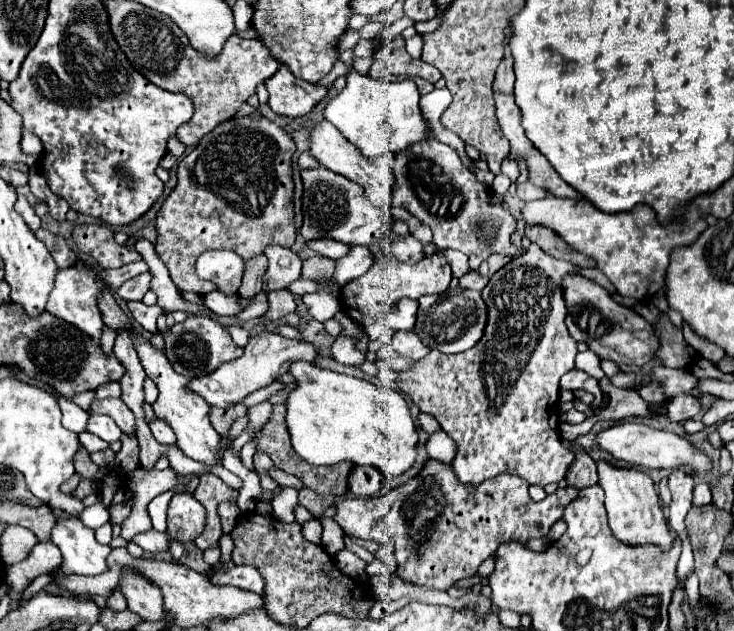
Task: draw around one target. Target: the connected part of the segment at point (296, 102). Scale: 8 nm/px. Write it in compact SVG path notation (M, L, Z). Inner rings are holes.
M285 65L265 83L269 91L269 107L277 115L303 117L327 95L325 87L297 79Z

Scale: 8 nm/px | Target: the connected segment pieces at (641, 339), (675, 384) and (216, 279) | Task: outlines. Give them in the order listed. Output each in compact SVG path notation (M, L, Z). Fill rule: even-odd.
M565 275L561 279L561 289L567 305L565 325L575 341L585 343L601 361L609 359L619 367L643 367L651 361L651 357L655 355L655 333L641 315L615 303L601 285L581 275Z
M655 365L651 369L651 381L647 381L639 395L649 405L665 405L671 397L693 391L699 385L699 379L691 373L691 369L667 369L661 365Z
M207 251L197 259L197 275L213 281L219 291L237 293L241 287L243 259L233 251Z

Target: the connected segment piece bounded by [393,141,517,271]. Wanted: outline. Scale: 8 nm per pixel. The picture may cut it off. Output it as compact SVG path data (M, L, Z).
M419 141L395 155L395 205L407 209L433 231L435 245L455 249L469 257L475 271L493 253L515 255L517 247L509 241L517 221L509 211L489 203L489 189L459 161L453 147L439 141Z

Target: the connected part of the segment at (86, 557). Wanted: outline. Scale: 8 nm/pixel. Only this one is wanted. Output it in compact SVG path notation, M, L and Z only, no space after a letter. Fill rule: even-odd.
M59 515L55 521L55 527L51 529L51 543L55 543L63 555L63 563L59 573L77 573L77 575L99 575L105 571L109 545L101 545L95 539L95 531L85 527L79 517L71 515Z

